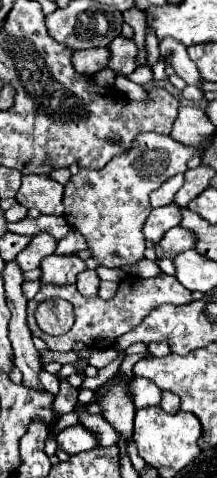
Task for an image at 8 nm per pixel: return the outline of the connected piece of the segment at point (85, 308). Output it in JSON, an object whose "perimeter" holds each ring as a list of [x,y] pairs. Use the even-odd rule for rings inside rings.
{"perimeter":[[[157,275],[157,277],[151,277],[151,279],[141,279],[141,277],[127,277],[119,283],[119,289],[115,293],[113,299],[105,301],[101,299],[99,295],[95,297],[83,297],[75,285],[69,285],[69,287],[41,287],[41,291],[27,303],[27,323],[29,323],[29,329],[35,337],[41,337],[49,349],[53,351],[71,351],[73,349],[73,343],[81,341],[85,343],[89,349],[107,349],[107,347],[113,347],[117,343],[117,339],[125,333],[129,333],[131,329],[135,329],[155,307],[163,305],[163,303],[171,303],[171,305],[185,305],[185,303],[191,303],[193,297],[191,293],[181,287],[181,283],[177,283],[177,279],[173,275]],[[49,297],[61,297],[61,299],[67,299],[73,309],[75,309],[75,325],[71,327],[69,333],[65,333],[63,337],[51,337],[51,335],[45,335],[37,321],[35,321],[35,309],[41,301],[47,301]]]}

